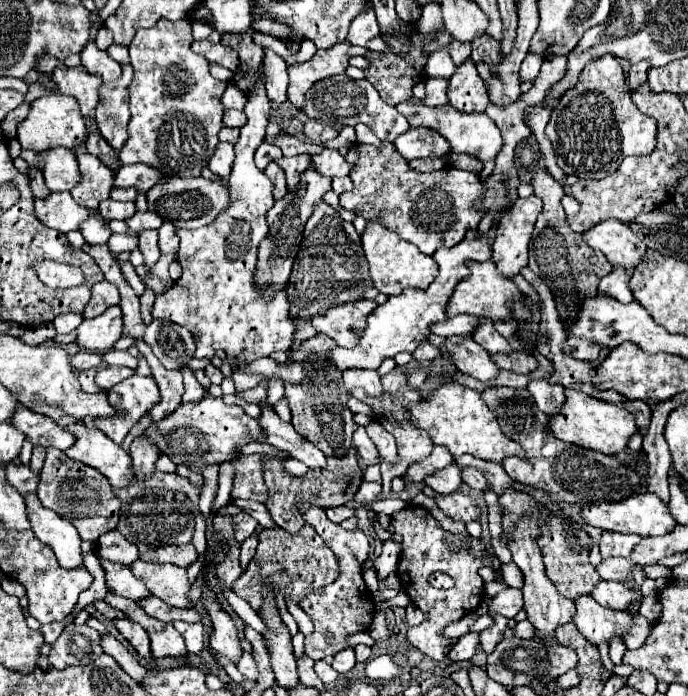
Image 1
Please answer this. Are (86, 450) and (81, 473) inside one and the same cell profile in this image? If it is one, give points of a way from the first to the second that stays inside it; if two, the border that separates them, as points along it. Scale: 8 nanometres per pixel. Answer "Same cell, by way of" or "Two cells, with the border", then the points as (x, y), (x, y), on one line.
Two cells, with the border (64, 451), (68, 459), (78, 460), (83, 464), (87, 464), (92, 469), (98, 470), (107, 478), (109, 484), (114, 489)

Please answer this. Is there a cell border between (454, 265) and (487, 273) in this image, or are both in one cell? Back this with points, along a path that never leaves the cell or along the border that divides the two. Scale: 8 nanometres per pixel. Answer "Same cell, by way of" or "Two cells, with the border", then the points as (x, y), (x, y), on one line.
Two cells, with the border (448, 317), (445, 314), (445, 308), (447, 307), (447, 302), (451, 299), (451, 294), (455, 291), (455, 286), (470, 274), (466, 261), (492, 259)

